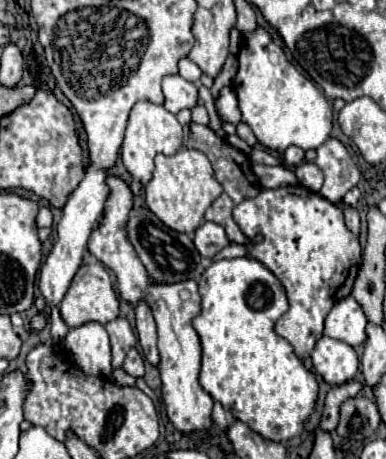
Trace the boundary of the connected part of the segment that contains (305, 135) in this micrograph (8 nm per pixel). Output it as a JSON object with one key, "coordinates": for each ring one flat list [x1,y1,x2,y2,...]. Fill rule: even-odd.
{"coordinates":[[257,25,255,31,243,33,243,45,237,53,237,61,239,61,239,69,233,79,233,89,237,93,239,109,243,113,241,121,253,129,253,133,261,145,275,149,275,151,285,151,287,147,297,145,307,151,307,149,317,149,321,143,325,143,329,139,333,111,331,111,331,105,327,103,323,91,319,91,311,79,289,63,285,51,273,41,273,37,263,27]]}

